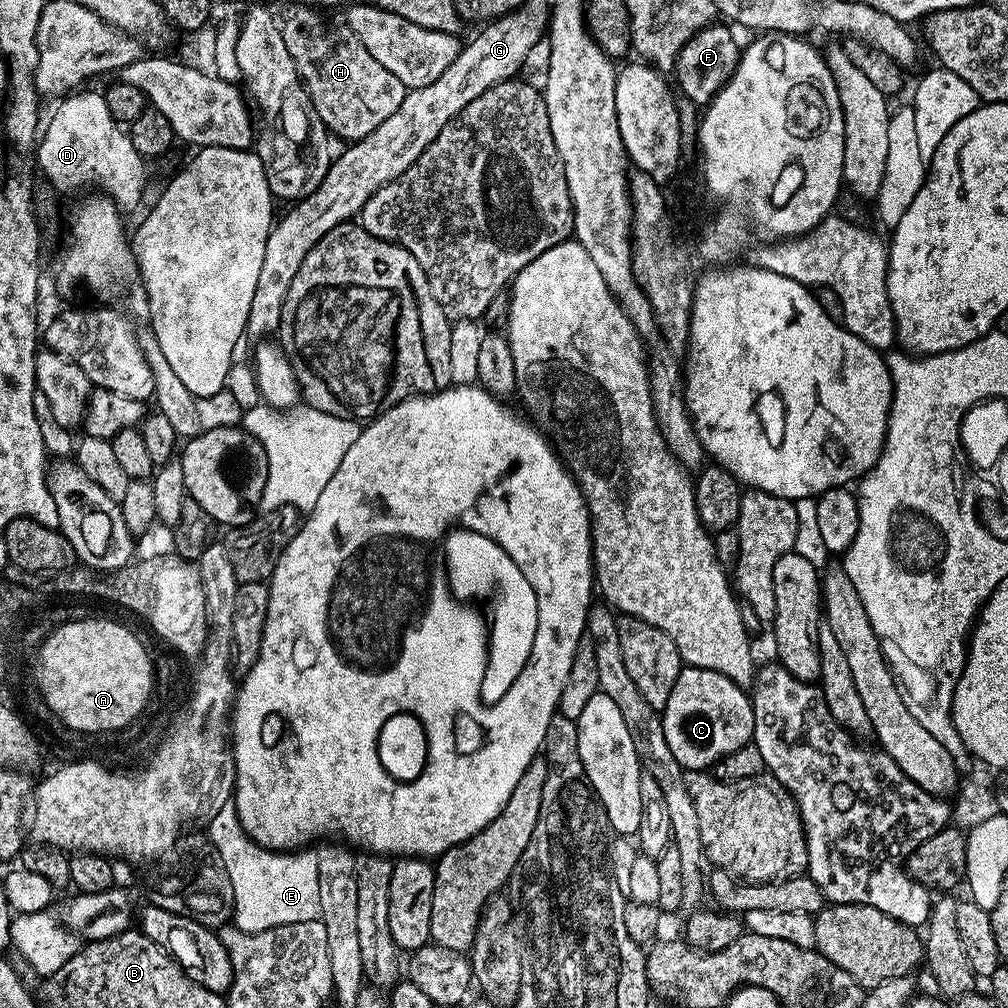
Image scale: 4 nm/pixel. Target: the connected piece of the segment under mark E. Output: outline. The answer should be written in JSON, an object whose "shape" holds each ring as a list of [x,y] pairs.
{"shape":[[[235,803],[222,806],[206,824],[208,841],[222,854],[230,886],[234,886],[232,920],[242,932],[261,932],[294,922],[320,919],[318,858],[312,850],[277,852],[254,842],[240,825]]]}

